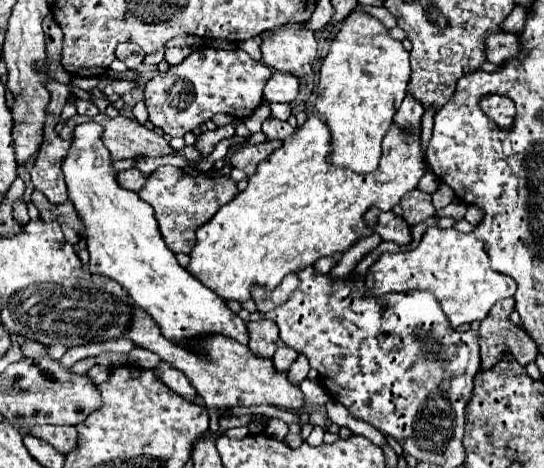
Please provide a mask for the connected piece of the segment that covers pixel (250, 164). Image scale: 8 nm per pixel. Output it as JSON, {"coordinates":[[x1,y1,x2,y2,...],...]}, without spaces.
{"coordinates":[[264,141,258,145,242,147,242,149,238,149,238,153,234,153,232,167,242,169,250,177,256,171,256,167,262,161,266,161,270,157,270,153,274,153,278,147,280,147,280,141]]}

